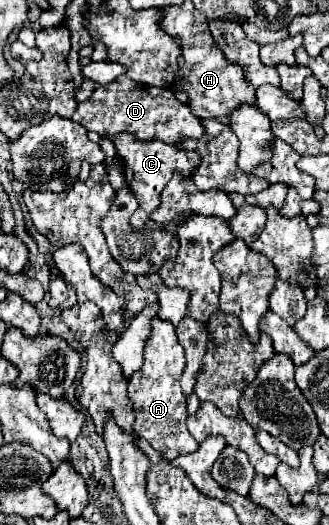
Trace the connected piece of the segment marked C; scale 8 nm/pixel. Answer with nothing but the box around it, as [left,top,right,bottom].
[110,134,198,230]

